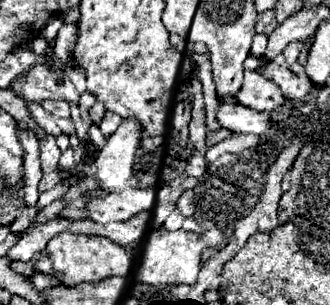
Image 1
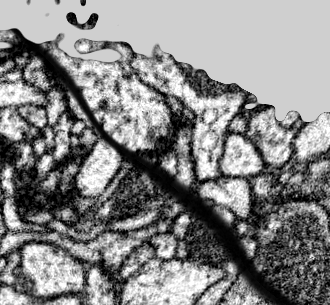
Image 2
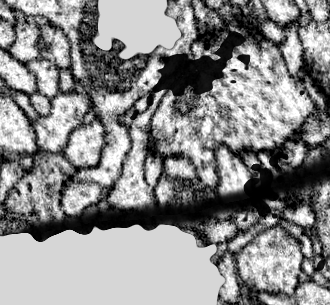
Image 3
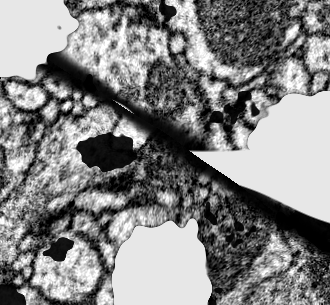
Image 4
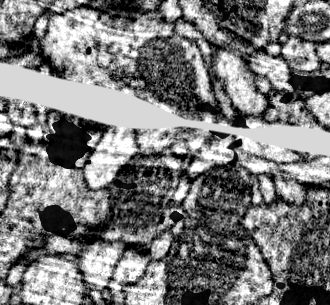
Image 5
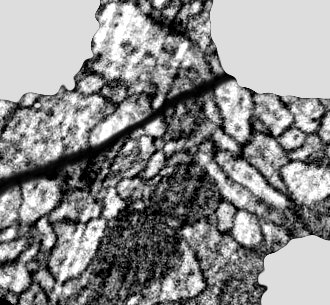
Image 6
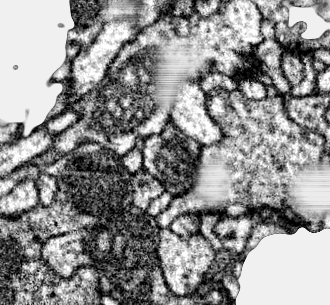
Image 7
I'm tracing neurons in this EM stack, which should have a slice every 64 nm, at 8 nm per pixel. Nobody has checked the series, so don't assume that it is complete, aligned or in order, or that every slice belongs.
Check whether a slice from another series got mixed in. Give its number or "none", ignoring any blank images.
none

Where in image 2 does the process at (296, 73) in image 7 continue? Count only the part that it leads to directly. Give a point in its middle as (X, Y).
(37, 117)

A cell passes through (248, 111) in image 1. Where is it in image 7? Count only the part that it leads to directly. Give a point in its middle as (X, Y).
(23, 196)

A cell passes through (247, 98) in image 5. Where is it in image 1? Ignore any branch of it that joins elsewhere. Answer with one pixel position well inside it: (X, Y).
(260, 93)

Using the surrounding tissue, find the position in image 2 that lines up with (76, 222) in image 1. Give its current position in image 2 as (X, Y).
(47, 235)

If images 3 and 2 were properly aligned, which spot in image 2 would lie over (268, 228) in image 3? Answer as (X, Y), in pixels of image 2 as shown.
(55, 240)

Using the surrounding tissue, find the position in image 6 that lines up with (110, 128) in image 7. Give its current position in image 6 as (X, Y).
(187, 141)

